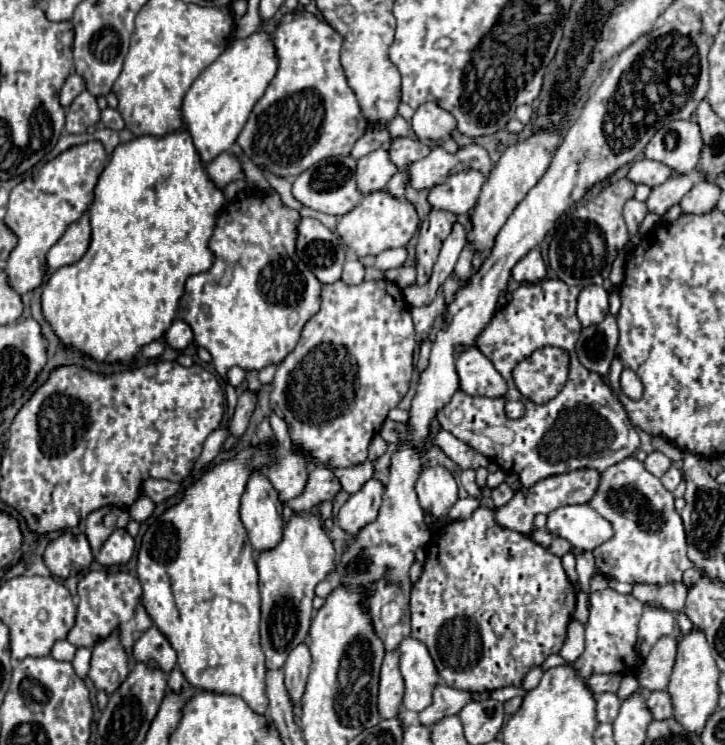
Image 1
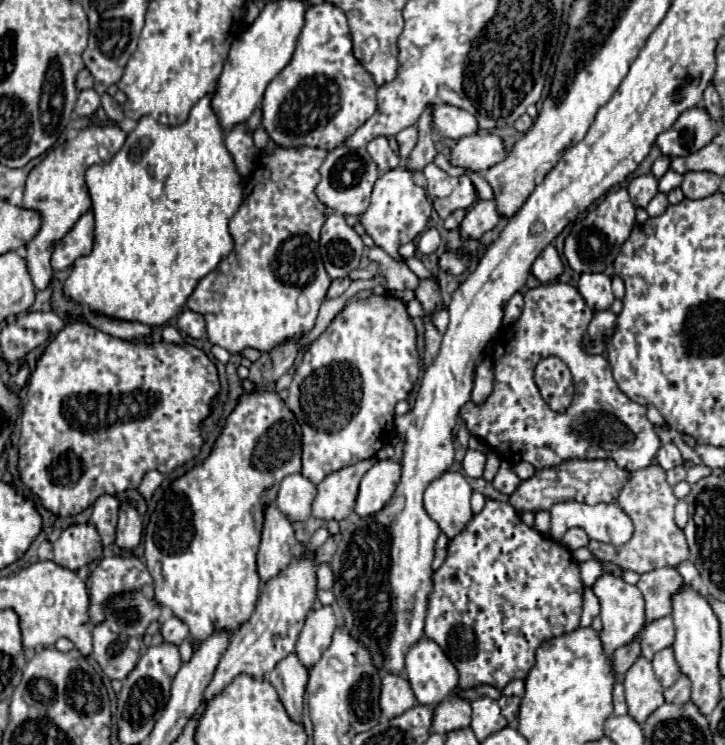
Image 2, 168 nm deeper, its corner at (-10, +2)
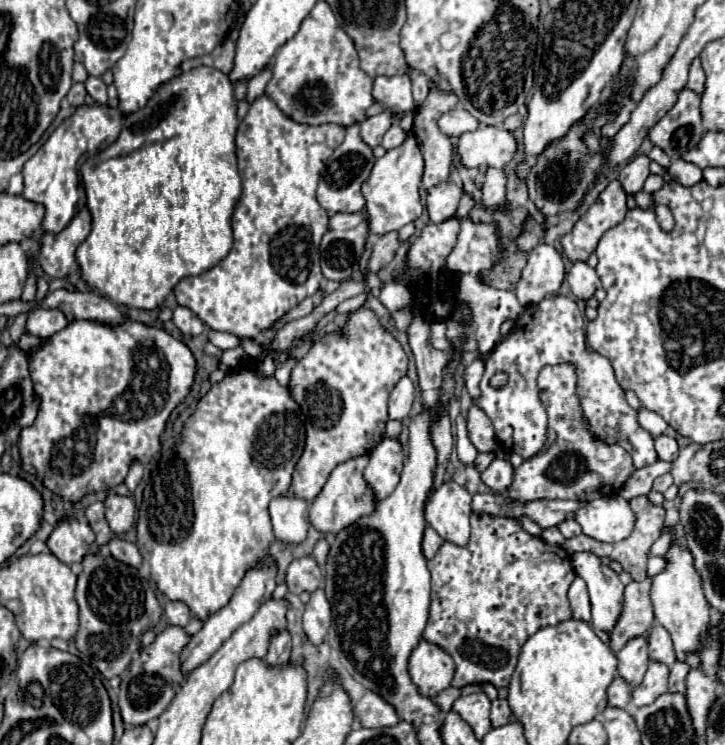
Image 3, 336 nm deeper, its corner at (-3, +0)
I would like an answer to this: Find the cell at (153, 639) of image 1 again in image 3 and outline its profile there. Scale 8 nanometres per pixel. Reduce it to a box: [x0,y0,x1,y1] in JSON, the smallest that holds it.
[165,600,191,626]

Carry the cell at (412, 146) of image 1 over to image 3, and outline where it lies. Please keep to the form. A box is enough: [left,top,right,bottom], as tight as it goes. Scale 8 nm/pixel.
[381,124,405,150]

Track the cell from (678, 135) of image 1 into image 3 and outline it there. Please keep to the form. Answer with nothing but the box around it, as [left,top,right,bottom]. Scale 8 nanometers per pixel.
[649,88,703,160]

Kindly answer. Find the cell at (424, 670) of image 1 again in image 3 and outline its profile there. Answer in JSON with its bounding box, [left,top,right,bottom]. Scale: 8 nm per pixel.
[409,640,455,698]

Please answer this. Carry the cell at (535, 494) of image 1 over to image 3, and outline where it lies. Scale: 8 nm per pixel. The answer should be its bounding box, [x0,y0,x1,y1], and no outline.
[509,364,635,500]

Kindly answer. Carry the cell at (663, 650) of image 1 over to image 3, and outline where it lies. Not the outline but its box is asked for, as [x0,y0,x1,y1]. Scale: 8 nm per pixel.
[633,662,669,706]

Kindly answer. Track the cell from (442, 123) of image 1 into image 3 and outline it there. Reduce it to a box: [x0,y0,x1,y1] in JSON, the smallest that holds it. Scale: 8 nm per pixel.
[439,108,479,136]

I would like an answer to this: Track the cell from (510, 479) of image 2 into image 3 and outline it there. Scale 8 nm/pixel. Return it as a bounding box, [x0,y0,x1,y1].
[481,458,513,492]

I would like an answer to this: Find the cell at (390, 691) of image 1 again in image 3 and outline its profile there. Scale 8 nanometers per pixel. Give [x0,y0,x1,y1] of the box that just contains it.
[355,692,399,728]

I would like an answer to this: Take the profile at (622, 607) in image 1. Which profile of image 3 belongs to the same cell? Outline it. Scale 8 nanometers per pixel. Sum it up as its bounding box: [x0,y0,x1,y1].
[571,552,623,632]

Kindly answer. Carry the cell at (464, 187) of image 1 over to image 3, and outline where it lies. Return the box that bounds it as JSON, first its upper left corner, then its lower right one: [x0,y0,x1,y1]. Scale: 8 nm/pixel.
[427,182,463,224]

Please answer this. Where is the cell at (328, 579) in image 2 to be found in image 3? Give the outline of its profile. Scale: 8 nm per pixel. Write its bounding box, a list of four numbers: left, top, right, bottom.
[285,556,323,594]

